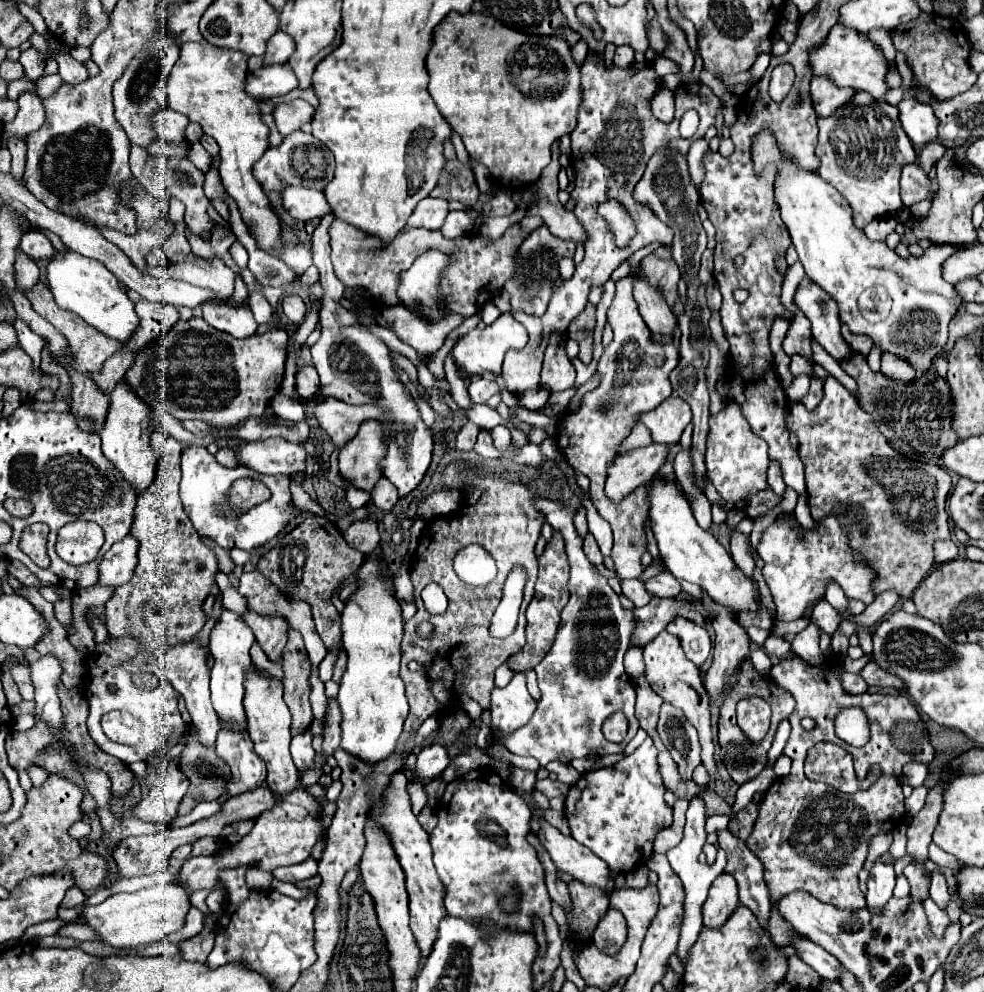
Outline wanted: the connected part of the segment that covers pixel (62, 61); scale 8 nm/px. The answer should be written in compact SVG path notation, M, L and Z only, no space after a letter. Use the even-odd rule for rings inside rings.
M64 46L64 50L60 52L60 56L56 56L56 62L58 62L58 74L62 76L64 82L68 84L80 84L84 80L88 80L88 70L84 64L76 62L72 56L70 56L70 48Z

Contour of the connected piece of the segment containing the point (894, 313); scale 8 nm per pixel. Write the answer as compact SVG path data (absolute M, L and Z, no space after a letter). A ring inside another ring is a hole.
M760 132L754 140L752 152L756 170L762 170L766 164L778 164L778 180L776 180L776 202L780 204L782 220L790 230L792 244L800 256L800 264L806 270L806 276L818 284L828 296L838 304L840 322L848 326L852 334L866 334L874 340L882 354L894 354L906 360L914 370L926 372L932 366L932 360L944 350L948 342L948 324L958 312L962 298L956 294L954 286L944 282L942 278L942 262L952 256L954 246L950 244L930 244L922 256L900 258L894 250L890 250L884 242L872 242L866 234L854 226L850 204L832 188L824 184L818 174L800 170L796 162L784 162L782 152L778 150L774 136L770 132Z

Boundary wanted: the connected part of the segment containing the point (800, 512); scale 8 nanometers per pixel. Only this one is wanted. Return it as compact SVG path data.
M806 492L798 496L798 504L796 504L796 508L794 508L794 514L796 514L796 518L798 518L800 524L804 524L806 528L812 528L814 520L812 520L812 516L810 516L810 508L808 508L808 496L806 496Z

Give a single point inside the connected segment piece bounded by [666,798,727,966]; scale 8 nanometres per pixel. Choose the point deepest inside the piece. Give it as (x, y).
(696, 877)

